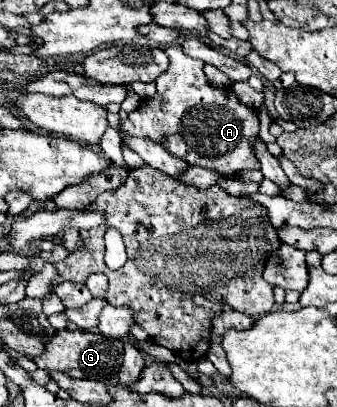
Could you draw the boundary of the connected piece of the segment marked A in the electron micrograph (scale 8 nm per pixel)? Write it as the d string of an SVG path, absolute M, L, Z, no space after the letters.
M172 43L166 49L166 55L170 67L156 79L156 95L152 99L142 99L140 105L128 113L126 121L122 121L124 133L166 147L174 155L186 159L192 167L216 169L226 175L244 169L260 169L260 161L252 147L260 131L258 111L242 105L232 89L210 85L204 75L204 61L184 55L180 43Z

